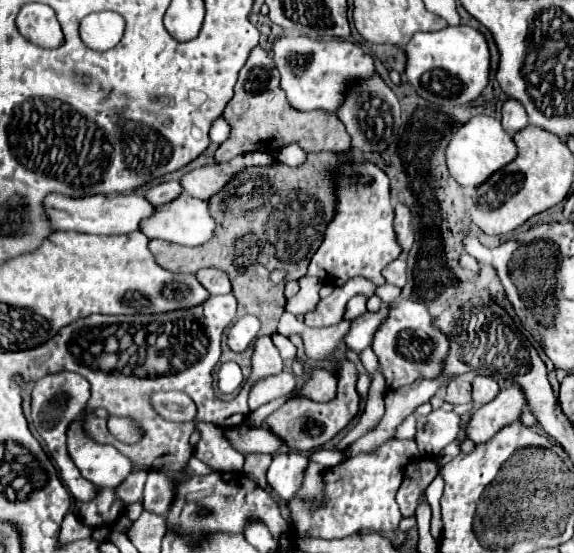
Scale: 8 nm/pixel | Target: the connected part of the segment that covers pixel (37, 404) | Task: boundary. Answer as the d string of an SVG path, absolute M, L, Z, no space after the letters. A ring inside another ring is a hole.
M61 371L61 373L53 373L53 375L45 375L41 377L31 393L31 419L33 419L33 427L37 429L37 433L43 437L51 457L55 459L59 471L61 471L61 479L65 481L69 493L75 499L85 499L89 501L89 497L93 497L93 493L97 493L95 485L85 481L79 473L79 469L73 465L73 459L67 453L65 447L65 433L69 423L85 409L89 399L89 381L83 379L79 373L71 373L71 371Z

